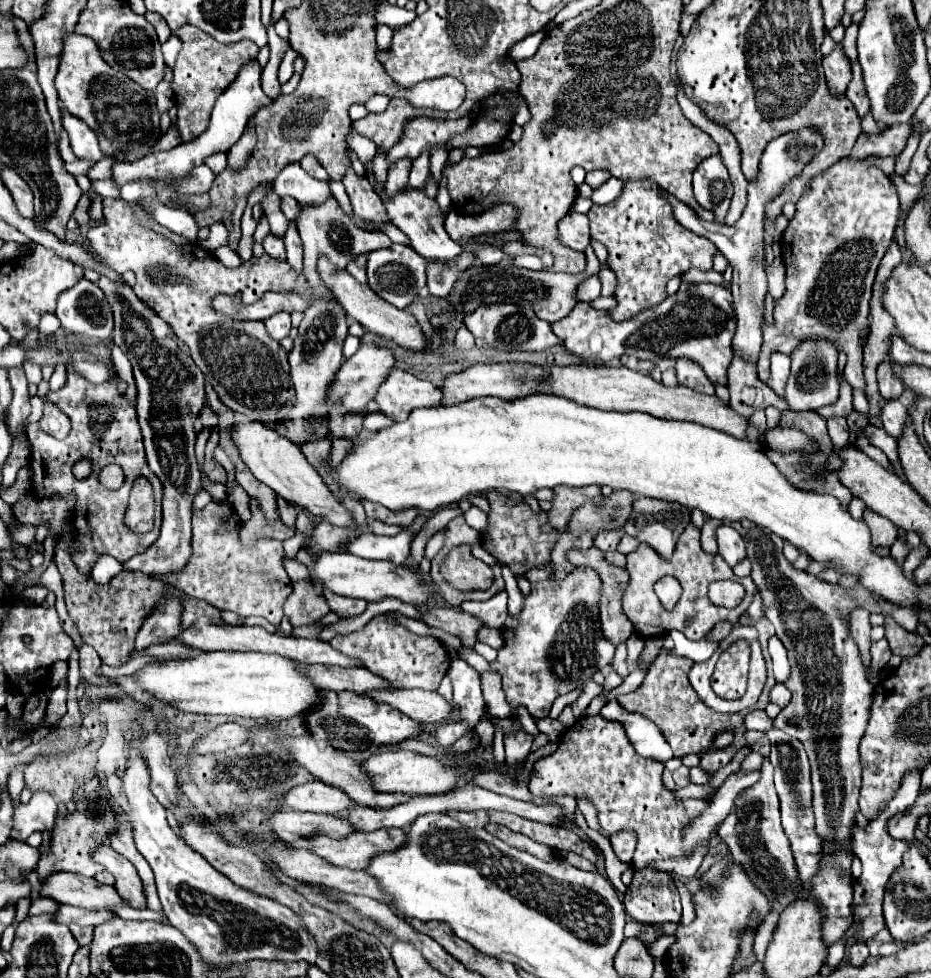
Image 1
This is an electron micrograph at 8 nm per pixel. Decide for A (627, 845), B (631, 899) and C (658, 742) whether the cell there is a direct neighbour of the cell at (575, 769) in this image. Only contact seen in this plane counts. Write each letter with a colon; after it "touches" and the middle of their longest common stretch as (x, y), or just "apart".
A: touches (636, 838)
B: touches (657, 869)
C: touches (629, 739)

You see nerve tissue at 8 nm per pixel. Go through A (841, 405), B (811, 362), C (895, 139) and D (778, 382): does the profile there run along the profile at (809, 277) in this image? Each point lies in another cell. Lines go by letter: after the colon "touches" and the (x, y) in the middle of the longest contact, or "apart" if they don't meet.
A: touches (848, 382)
B: touches (817, 337)
C: touches (863, 158)
D: touches (770, 362)

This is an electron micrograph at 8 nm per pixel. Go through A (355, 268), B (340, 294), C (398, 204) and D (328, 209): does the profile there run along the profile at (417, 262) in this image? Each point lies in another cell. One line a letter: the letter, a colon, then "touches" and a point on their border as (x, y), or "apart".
A: touches (365, 267)
B: touches (384, 299)
C: touches (418, 253)
D: touches (379, 249)

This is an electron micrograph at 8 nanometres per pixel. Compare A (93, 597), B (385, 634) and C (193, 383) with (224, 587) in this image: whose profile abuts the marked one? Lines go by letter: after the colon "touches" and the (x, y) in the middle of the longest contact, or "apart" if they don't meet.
A: touches (159, 579)
B: apart
C: touches (190, 548)

